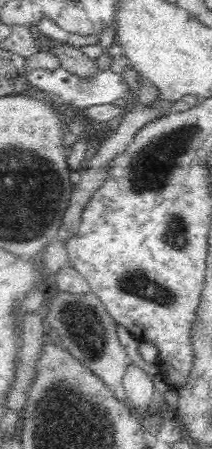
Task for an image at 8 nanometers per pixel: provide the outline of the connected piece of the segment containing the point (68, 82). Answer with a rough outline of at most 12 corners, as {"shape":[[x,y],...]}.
{"shape":[[33,69],[28,82],[61,105],[82,110],[132,92],[110,69],[79,77]]}

